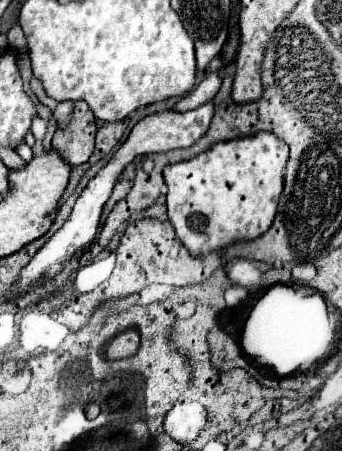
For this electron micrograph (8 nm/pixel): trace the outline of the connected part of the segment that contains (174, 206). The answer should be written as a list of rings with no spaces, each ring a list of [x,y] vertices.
[[[255,132],[251,136],[217,142],[191,160],[165,166],[163,178],[167,184],[169,220],[181,242],[185,242],[185,248],[191,254],[209,254],[209,250],[223,248],[231,242],[253,240],[265,234],[273,224],[275,210],[283,192],[283,172],[287,160],[289,146],[281,138],[271,132]]]

